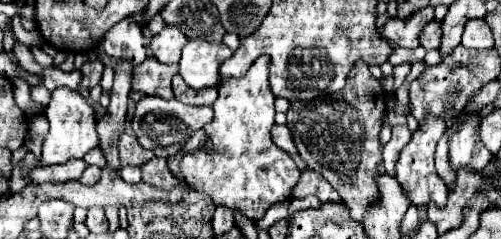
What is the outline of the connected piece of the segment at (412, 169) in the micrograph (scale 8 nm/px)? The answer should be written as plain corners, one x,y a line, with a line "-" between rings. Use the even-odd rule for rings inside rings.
429,113
429,117
425,117
425,121
419,123
419,129
411,135
411,141
409,141
409,143
403,147
403,151
399,153
397,175
395,175
395,177
397,177
399,183
407,189
411,203
417,205
417,207
427,205
429,201
433,201
433,203
437,203
439,207
443,207
445,201
447,201
449,189
447,189
447,185
441,181
441,177
437,175
435,163
433,163
437,141
439,141
441,135
445,133
445,129
447,129
447,123
441,121
441,117
433,117
433,115

